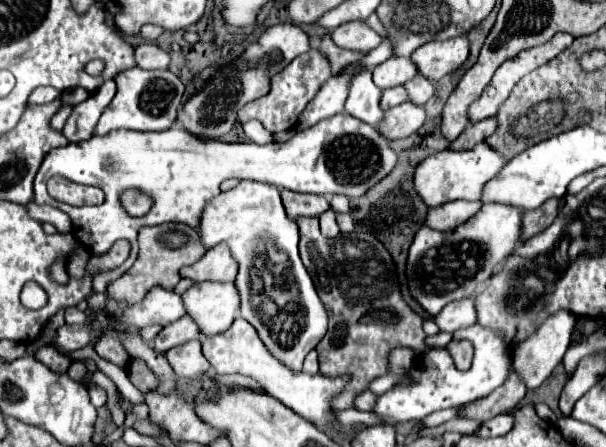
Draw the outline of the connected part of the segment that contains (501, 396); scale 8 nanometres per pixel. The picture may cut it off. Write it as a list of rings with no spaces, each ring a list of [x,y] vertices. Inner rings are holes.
[[[512,370],[510,378],[500,388],[496,388],[490,396],[468,404],[462,416],[490,420],[502,412],[510,412],[524,398],[524,394],[526,394],[526,386],[522,384],[522,380],[518,380],[518,376],[514,376],[514,370]]]

